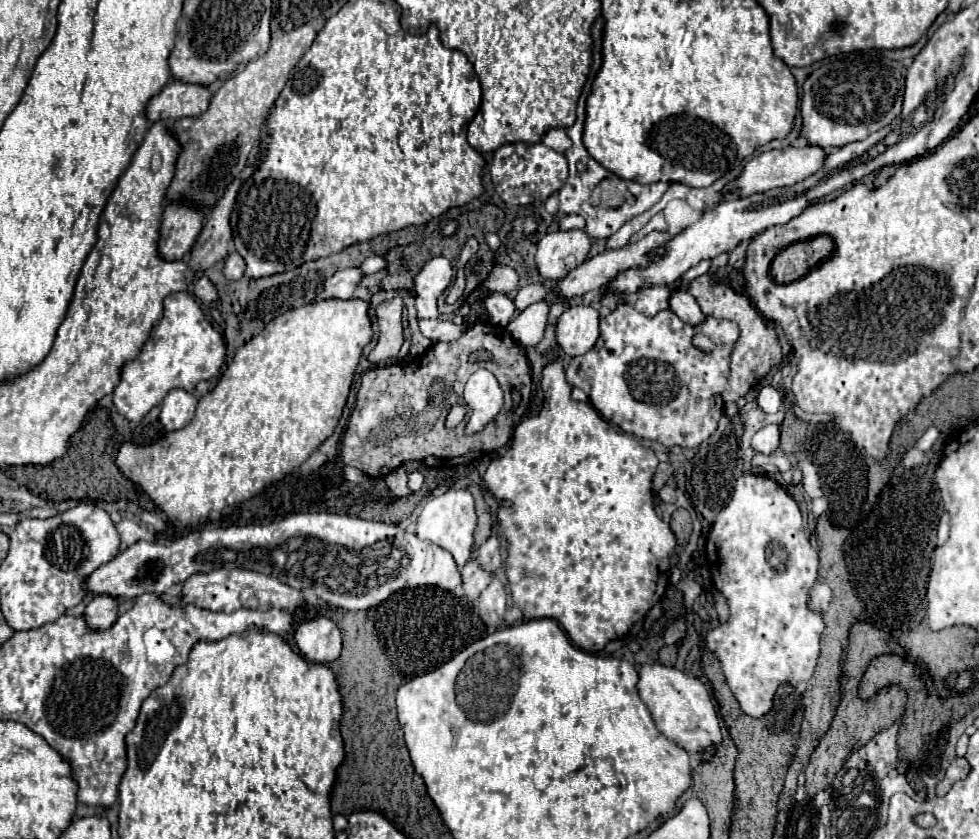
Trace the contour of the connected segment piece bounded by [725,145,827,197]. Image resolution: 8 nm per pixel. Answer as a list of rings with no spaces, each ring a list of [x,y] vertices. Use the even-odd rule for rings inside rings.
[[[807,145],[801,149],[785,147],[785,149],[773,149],[773,151],[761,153],[745,165],[739,179],[735,179],[729,187],[725,187],[725,193],[737,193],[739,197],[749,197],[753,193],[763,193],[763,191],[769,191],[775,187],[791,187],[791,185],[807,179],[809,175],[815,175],[823,167],[825,157],[827,157],[825,149],[813,147],[813,145]]]

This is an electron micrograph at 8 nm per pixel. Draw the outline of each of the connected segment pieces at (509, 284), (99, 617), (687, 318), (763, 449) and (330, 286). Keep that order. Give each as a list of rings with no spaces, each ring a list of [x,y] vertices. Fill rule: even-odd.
[[[493,265],[489,277],[483,281],[483,287],[489,289],[489,291],[495,291],[495,293],[509,295],[511,291],[517,289],[517,283],[519,283],[519,277],[517,277],[517,273],[511,267]]]
[[[97,595],[87,605],[83,613],[85,623],[93,627],[93,631],[105,631],[117,621],[117,601],[109,595]]]
[[[675,289],[673,291],[673,295],[671,295],[671,299],[669,299],[669,305],[671,305],[671,309],[675,311],[675,315],[681,319],[681,321],[685,321],[685,323],[689,323],[689,325],[697,325],[697,323],[703,323],[705,321],[705,313],[701,311],[701,307],[697,305],[697,301],[695,301],[695,297],[693,295],[689,295],[687,291],[683,291],[683,289]]]
[[[767,425],[753,435],[751,447],[763,455],[771,455],[779,447],[779,425]]]
[[[357,267],[351,269],[341,269],[335,275],[331,275],[325,281],[325,287],[315,295],[315,301],[323,301],[323,299],[351,299],[357,283],[361,281],[363,273]]]

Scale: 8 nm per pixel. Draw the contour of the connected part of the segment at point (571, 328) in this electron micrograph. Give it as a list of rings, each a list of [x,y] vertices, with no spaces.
[[[589,305],[563,311],[555,325],[555,339],[569,357],[587,353],[599,337],[599,313]]]

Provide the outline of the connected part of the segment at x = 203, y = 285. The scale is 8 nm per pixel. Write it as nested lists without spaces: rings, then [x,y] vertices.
[[[199,277],[193,285],[193,293],[197,299],[205,301],[205,303],[211,303],[211,301],[219,301],[219,293],[217,293],[217,287],[207,279],[207,277]]]

